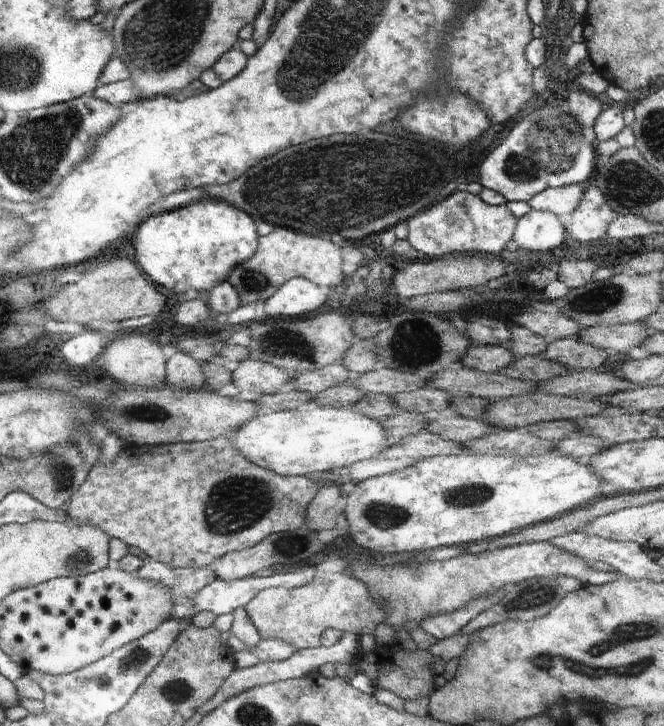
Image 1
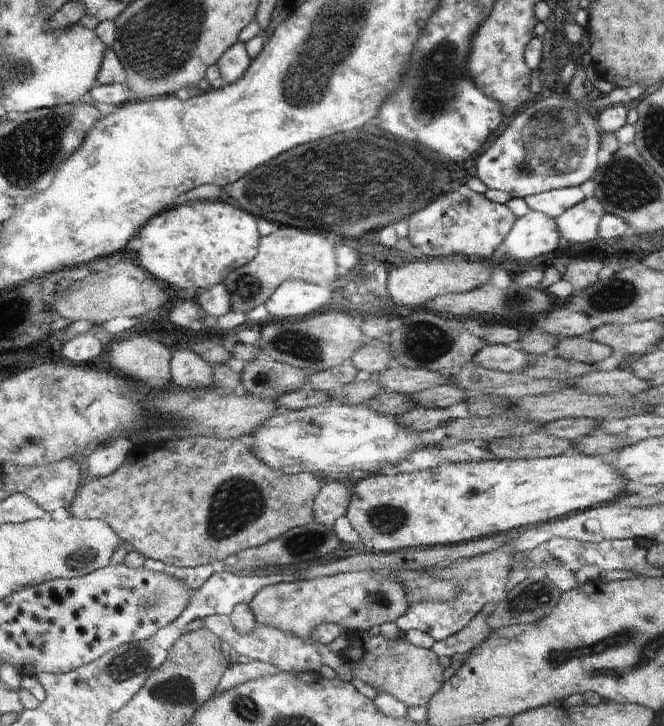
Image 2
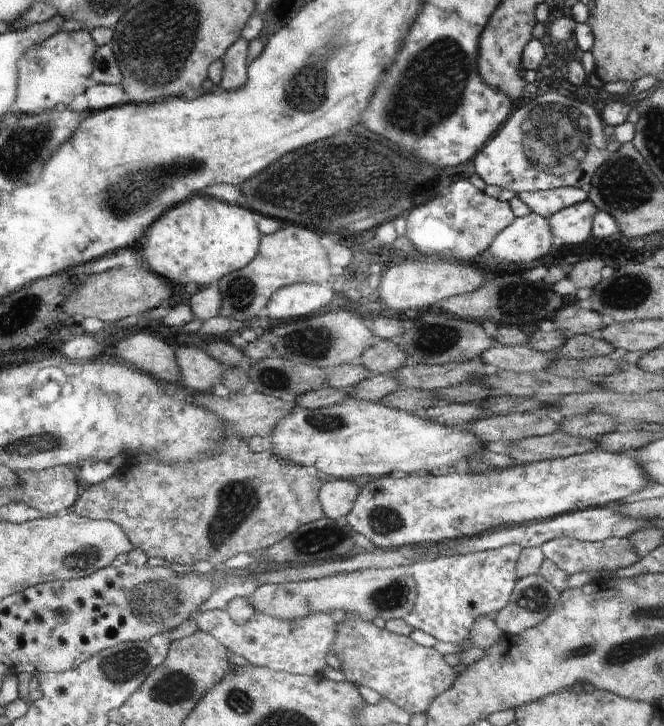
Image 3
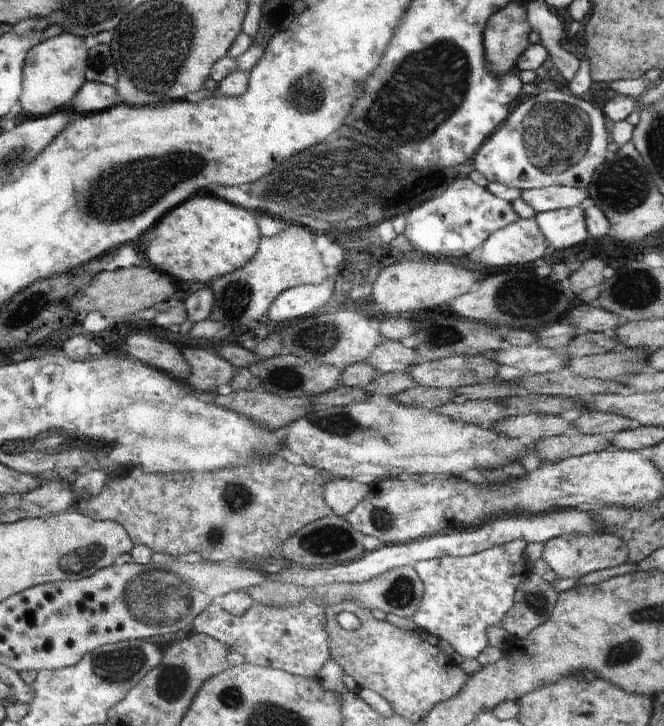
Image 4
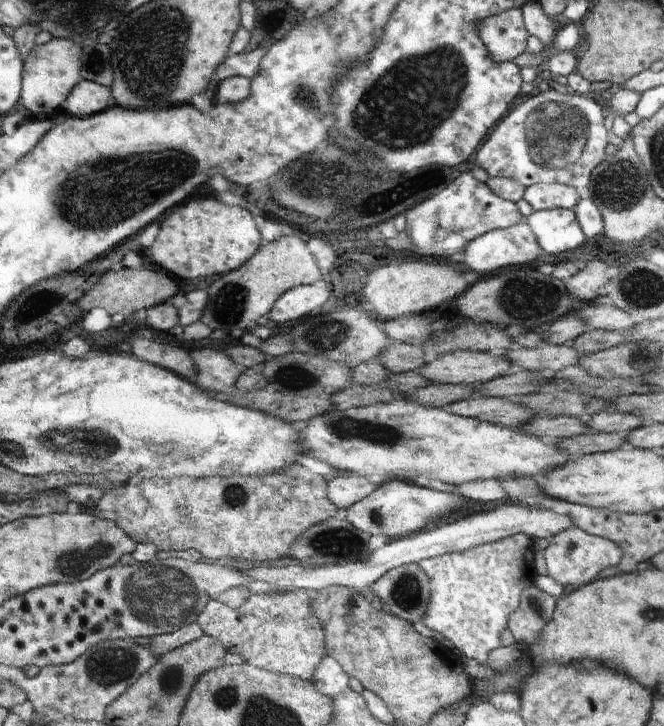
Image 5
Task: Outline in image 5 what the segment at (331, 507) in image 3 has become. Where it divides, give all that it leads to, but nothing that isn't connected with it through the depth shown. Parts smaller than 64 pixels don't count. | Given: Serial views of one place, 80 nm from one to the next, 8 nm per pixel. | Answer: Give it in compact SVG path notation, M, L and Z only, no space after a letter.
M340 473L328 483L329 498L341 513L357 505L359 501L369 497L377 486L370 483L364 476L351 473Z

